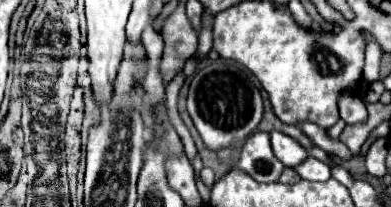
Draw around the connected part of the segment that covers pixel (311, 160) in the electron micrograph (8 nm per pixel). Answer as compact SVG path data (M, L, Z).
M307 157L307 161L303 161L299 167L295 167L295 171L303 179L309 179L309 181L325 181L331 177L331 169L315 157Z

